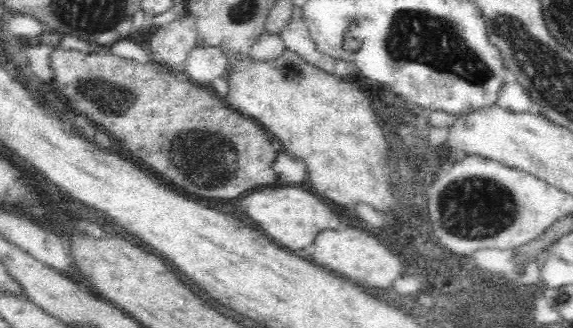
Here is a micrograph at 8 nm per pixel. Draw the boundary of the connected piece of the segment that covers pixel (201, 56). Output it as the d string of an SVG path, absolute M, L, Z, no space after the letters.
M195 46L185 60L185 78L193 78L199 84L209 84L223 74L223 68L227 70L231 64L231 58L223 54L225 52L215 46Z

